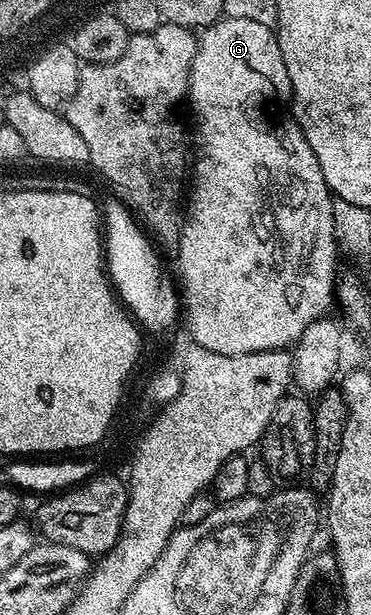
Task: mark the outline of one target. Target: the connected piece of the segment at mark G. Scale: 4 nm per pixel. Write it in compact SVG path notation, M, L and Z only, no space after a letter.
M221 17L210 27L206 28L198 36L199 48L193 59L191 66L191 80L187 86L187 95L189 96L189 103L191 99L191 111L195 114L195 143L199 148L194 148L193 155L193 175L195 171L195 180L190 180L189 183L189 202L185 207L185 222L179 233L179 242L177 250L179 250L179 279L181 284L181 311L185 316L187 315L187 331L191 334L190 342L196 347L204 347L213 353L225 353L226 355L236 355L237 353L257 353L258 351L281 351L290 348L301 337L301 333L305 333L305 329L309 329L309 325L313 321L324 318L328 314L327 311L336 302L336 284L337 274L335 275L335 266L339 263L339 255L341 256L341 248L337 242L335 234L335 222L333 221L333 205L331 200L333 198L331 190L327 188L325 177L321 173L321 165L317 165L317 157L313 157L313 149L309 149L309 141L305 141L303 131L296 123L294 114L289 110L289 73L285 69L285 61L281 57L281 49L279 48L279 41L276 32L272 28L261 25L257 21L245 21L244 19L228 19Z

